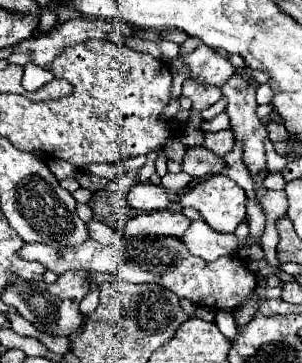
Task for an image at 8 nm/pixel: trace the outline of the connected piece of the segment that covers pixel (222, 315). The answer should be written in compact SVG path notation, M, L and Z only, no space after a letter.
M217 310L215 312L215 324L217 328L221 330L221 334L225 338L233 338L237 336L237 324L235 324L235 318L233 318L233 312L227 312L227 310Z

